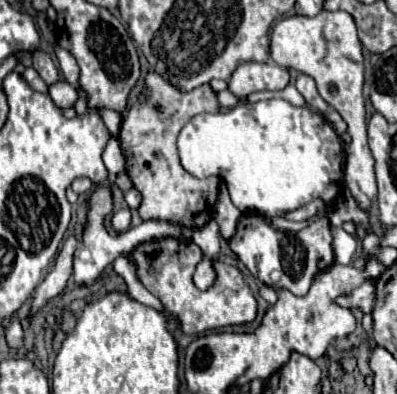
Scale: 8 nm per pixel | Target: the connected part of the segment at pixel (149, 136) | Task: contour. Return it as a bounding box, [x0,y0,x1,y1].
[119,71,219,229]

